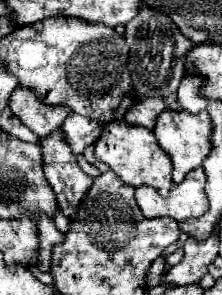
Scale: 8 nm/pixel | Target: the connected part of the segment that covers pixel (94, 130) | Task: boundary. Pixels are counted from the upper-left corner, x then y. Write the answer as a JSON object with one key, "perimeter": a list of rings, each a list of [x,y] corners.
{"perimeter":[[[72,112],[72,116],[68,116],[62,124],[64,136],[72,148],[74,154],[82,154],[84,148],[92,142],[96,142],[104,130],[104,122],[98,120],[90,120],[84,116],[76,116]]]}

